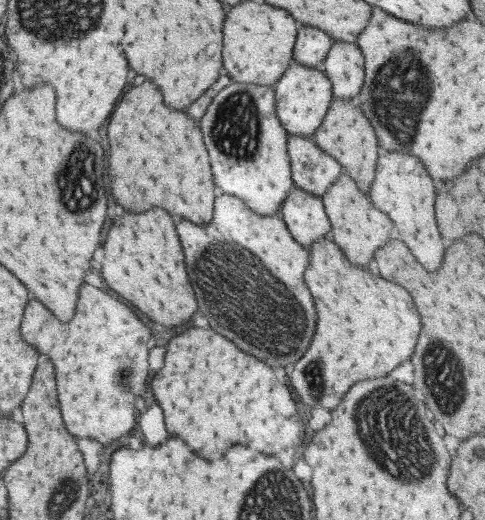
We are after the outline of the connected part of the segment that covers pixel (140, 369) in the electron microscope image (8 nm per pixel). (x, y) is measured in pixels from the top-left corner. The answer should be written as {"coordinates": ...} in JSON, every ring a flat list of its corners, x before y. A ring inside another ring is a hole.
{"coordinates":[[86,283,80,287,76,317,72,319,70,325,60,323,46,307,42,307,40,301,32,299,24,311,22,335,24,335,24,341,28,341,40,353,46,353,50,357,50,361,54,363,62,419,66,423,66,429,76,439,96,439,102,445,112,445,118,443,120,437,124,437,126,433,130,433,134,429,136,399,142,397,142,393,146,391,146,381,150,377,148,341,150,341,152,333,150,333,150,329,146,329,146,325,136,317,136,313,130,307,126,307,118,299,114,299,108,293]]}

